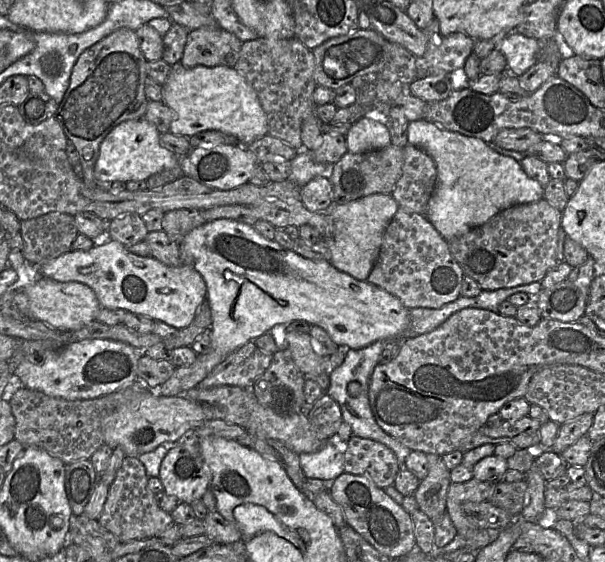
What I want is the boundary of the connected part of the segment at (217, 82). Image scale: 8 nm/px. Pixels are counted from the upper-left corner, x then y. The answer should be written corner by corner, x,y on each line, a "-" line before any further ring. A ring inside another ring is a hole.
180,62
176,63
162,85
162,102
173,111
170,132
178,136
190,137
198,132
217,130
235,136
239,144
248,146
268,134
266,114
257,93
233,67
185,68

